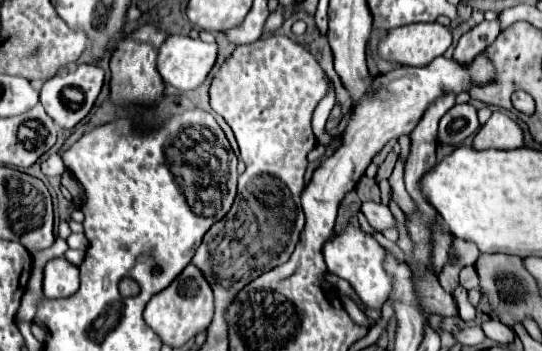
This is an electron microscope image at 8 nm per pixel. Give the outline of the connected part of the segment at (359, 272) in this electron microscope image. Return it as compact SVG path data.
M347 223L345 229L333 237L333 241L327 241L323 245L323 257L327 263L327 269L341 279L349 281L349 285L355 289L355 293L361 297L361 301L367 305L369 317L377 319L381 305L387 301L391 289L393 289L393 275L389 275L383 267L385 263L385 249L377 243L377 239L369 233L365 233L359 225Z

